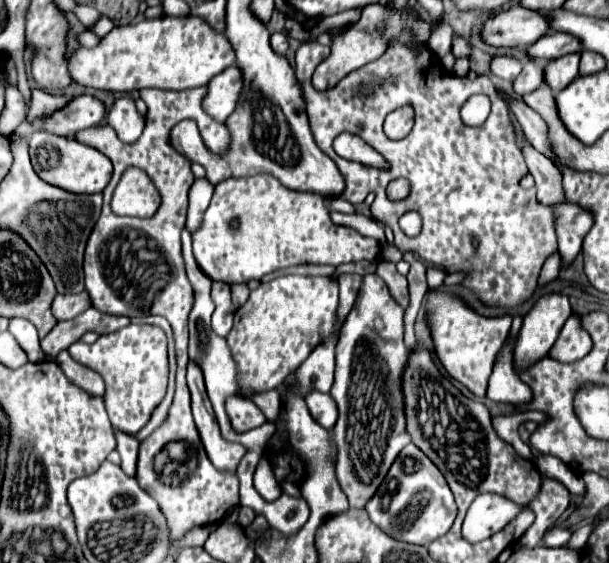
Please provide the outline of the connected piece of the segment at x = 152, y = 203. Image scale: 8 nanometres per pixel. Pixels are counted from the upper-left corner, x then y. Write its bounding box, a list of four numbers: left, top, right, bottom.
[112,169,160,217]

